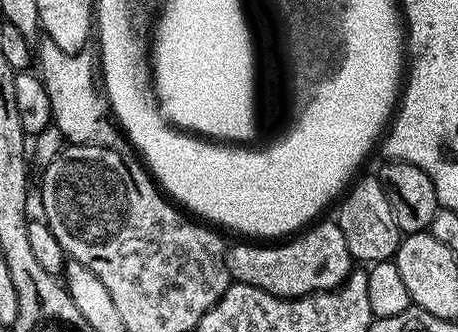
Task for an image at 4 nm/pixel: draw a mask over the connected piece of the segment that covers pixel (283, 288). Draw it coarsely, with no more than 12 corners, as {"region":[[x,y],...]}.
{"region":[[338,222],[230,244],[227,272],[282,299],[339,287],[353,260]]}

